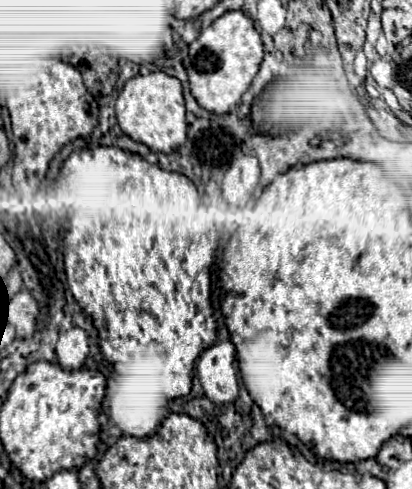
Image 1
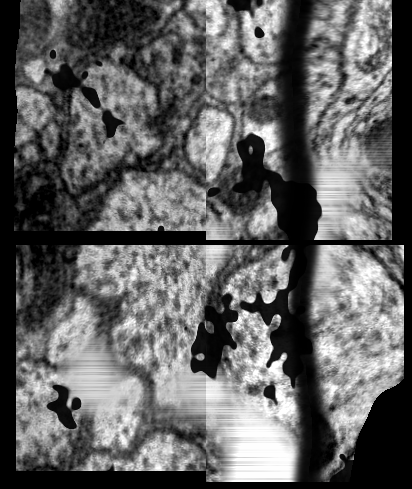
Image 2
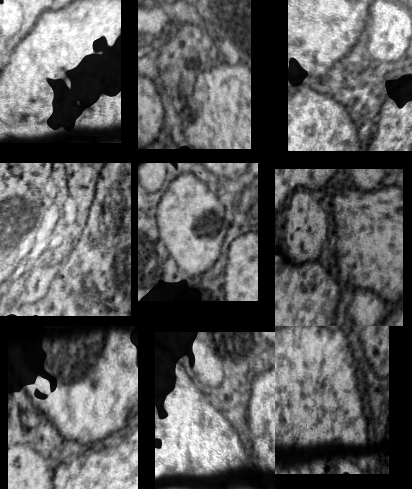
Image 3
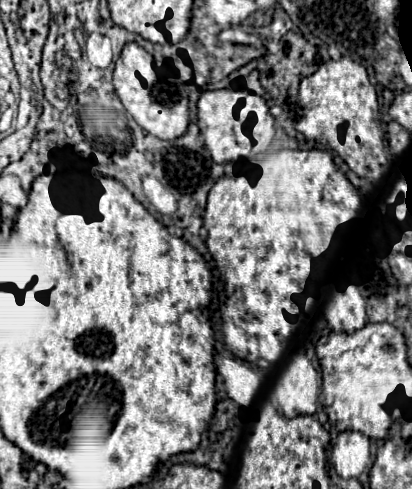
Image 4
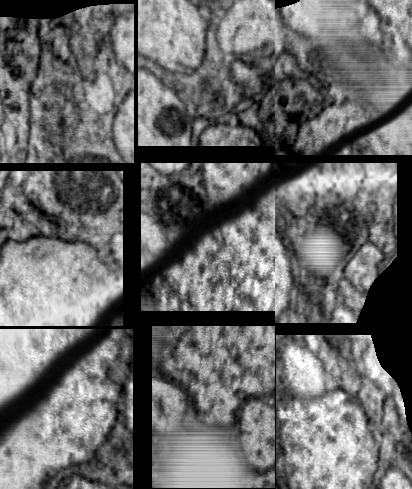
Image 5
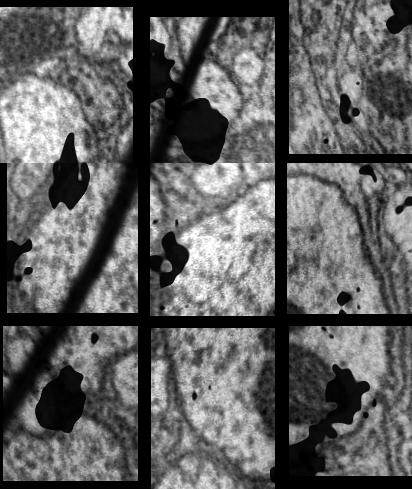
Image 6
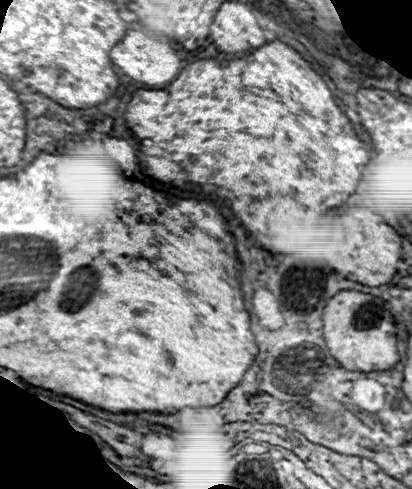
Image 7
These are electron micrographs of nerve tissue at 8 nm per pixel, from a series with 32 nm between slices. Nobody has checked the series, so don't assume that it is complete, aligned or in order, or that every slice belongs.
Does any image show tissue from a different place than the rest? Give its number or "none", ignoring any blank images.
none

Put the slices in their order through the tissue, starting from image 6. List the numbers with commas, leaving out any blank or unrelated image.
6, 1, 3, 5, 2, 4, 7

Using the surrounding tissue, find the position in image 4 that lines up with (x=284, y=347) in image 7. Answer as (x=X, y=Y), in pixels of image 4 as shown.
(x=124, y=155)

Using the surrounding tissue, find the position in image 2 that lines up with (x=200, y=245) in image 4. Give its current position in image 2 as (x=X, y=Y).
(x=231, y=264)

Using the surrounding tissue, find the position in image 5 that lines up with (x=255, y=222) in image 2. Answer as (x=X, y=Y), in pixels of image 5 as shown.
(x=155, y=236)

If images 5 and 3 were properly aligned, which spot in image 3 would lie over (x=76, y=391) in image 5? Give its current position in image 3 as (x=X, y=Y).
(x=315, y=5)

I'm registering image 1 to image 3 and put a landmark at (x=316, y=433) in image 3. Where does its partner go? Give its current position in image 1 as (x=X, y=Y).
(x=119, y=254)

